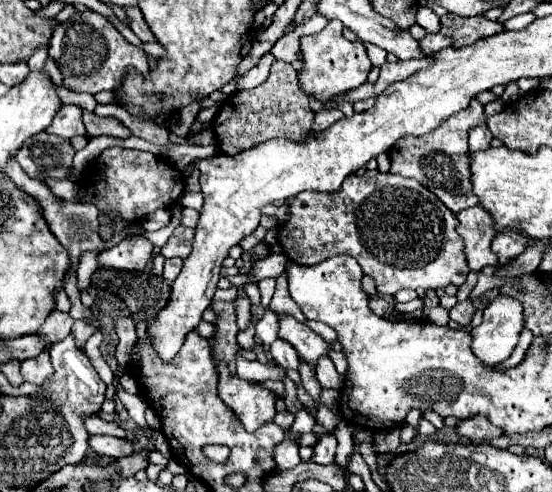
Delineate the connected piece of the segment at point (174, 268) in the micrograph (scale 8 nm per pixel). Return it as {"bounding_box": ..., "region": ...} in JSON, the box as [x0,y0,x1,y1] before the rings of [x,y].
{"bounding_box":[164,259,180,281],"region":[[[166,259],[164,263],[164,279],[174,281],[176,275],[180,275],[180,259]]]}

